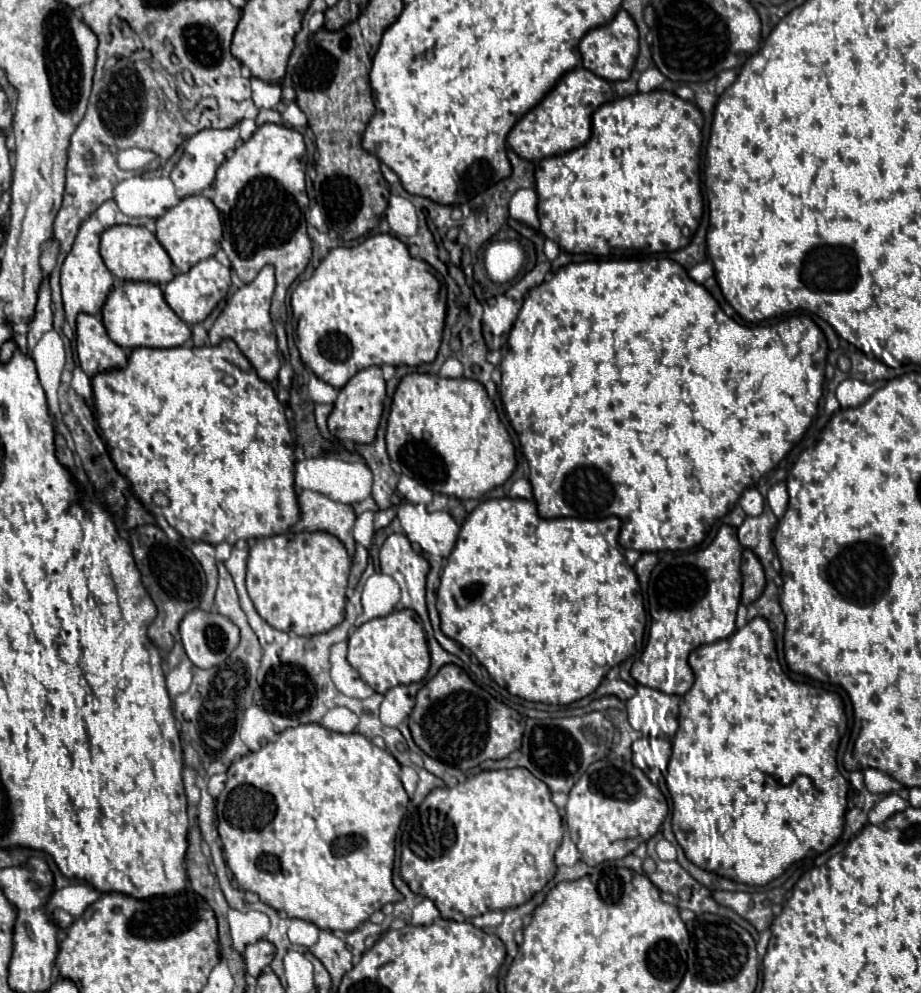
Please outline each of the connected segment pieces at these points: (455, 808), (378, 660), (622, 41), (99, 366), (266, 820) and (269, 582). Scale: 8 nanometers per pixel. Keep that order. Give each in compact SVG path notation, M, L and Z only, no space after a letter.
M498 769L472 775L456 787L440 787L428 793L418 813L402 823L402 865L400 873L408 887L432 899L444 919L468 921L486 911L510 909L530 901L556 873L554 853L562 843L562 817L550 801L550 789L528 769Z
M412 609L392 611L386 617L372 619L352 631L348 639L348 663L360 673L360 679L376 693L386 693L394 685L418 683L430 669L430 653L418 613Z
M620 9L616 13L616 17L600 27L600 29L592 29L588 35L582 37L580 41L580 55L582 59L582 67L590 69L594 75L606 79L606 81L626 81L634 69L634 61L638 57L639 52L639 33L636 29L634 19Z
M82 313L76 327L76 345L80 367L88 377L104 373L106 369L122 369L128 353L118 347L106 333L98 317Z
M308 723L308 725L298 725L292 729L286 729L278 735L276 741L266 743L258 753L248 753L244 757L240 757L238 761L234 761L228 769L226 787L220 793L220 797L216 799L216 813L218 813L218 833L222 839L226 863L238 881L238 889L256 893L262 903L274 907L276 911L288 913L288 917L310 921L310 923L318 925L320 929L344 931L344 933L350 933L356 927L360 927L384 903L402 901L404 895L392 883L394 839L396 839L400 821L408 809L410 799L408 799L398 775L400 775L400 763L388 751L378 749L364 735L360 735L360 733L348 733L348 735L334 733L334 731L324 729L318 723Z
M282 533L256 539L250 547L246 587L260 617L278 631L312 637L340 625L346 615L350 557L330 533Z

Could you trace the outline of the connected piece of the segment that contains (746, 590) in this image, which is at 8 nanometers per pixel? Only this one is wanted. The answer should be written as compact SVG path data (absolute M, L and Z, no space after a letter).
M744 549L744 553L742 553L742 577L744 577L744 583L742 583L740 603L750 605L752 601L756 601L762 595L764 583L766 583L764 569L762 569L758 557L750 549Z

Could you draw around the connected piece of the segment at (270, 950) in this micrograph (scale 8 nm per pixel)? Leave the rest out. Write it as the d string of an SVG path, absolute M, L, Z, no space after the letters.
M260 939L260 941L252 943L252 945L248 945L246 951L244 951L246 971L248 971L252 977L258 977L258 975L262 973L262 969L272 963L274 951L276 951L274 945L272 945L270 941L266 941L266 939Z

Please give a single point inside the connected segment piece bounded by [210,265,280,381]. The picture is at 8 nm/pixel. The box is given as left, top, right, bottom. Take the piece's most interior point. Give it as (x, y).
(246, 320)

